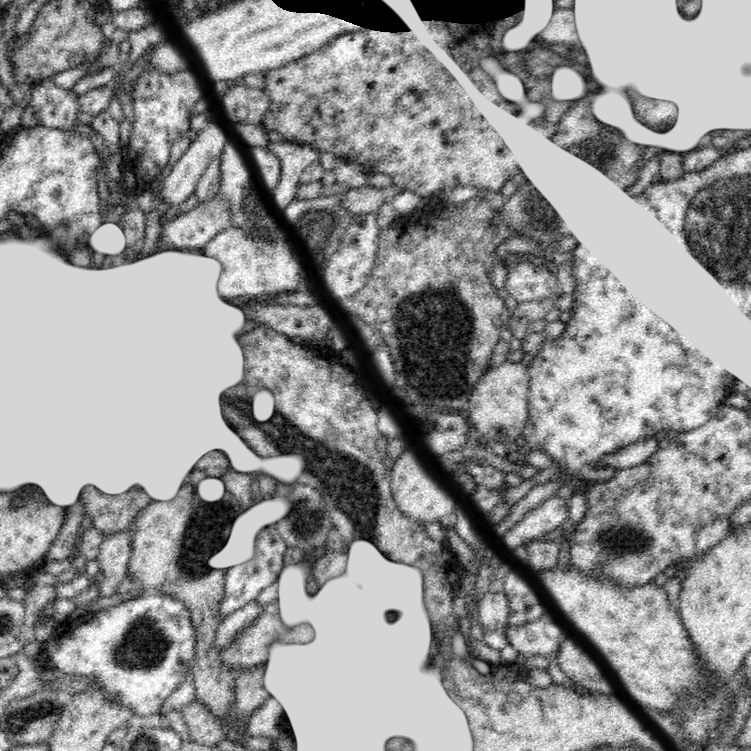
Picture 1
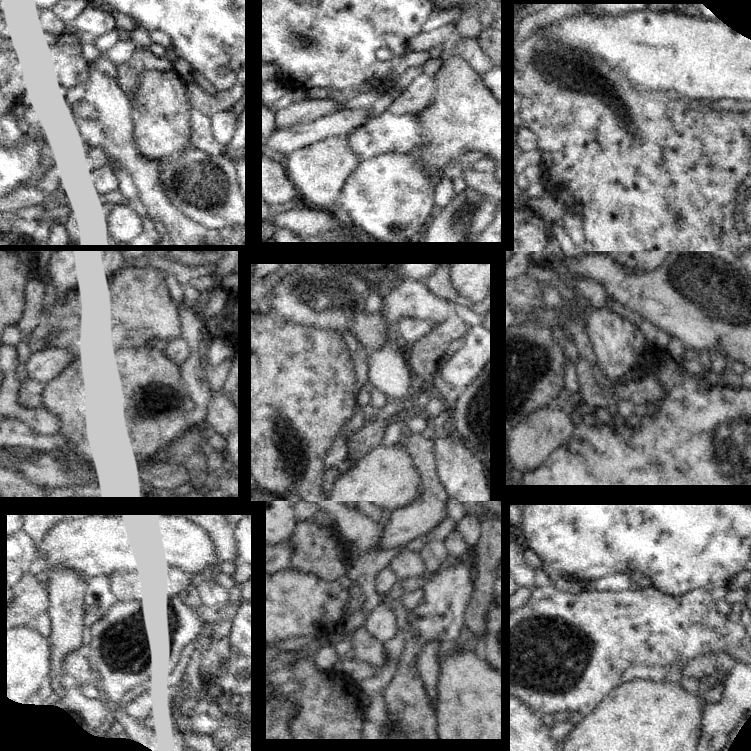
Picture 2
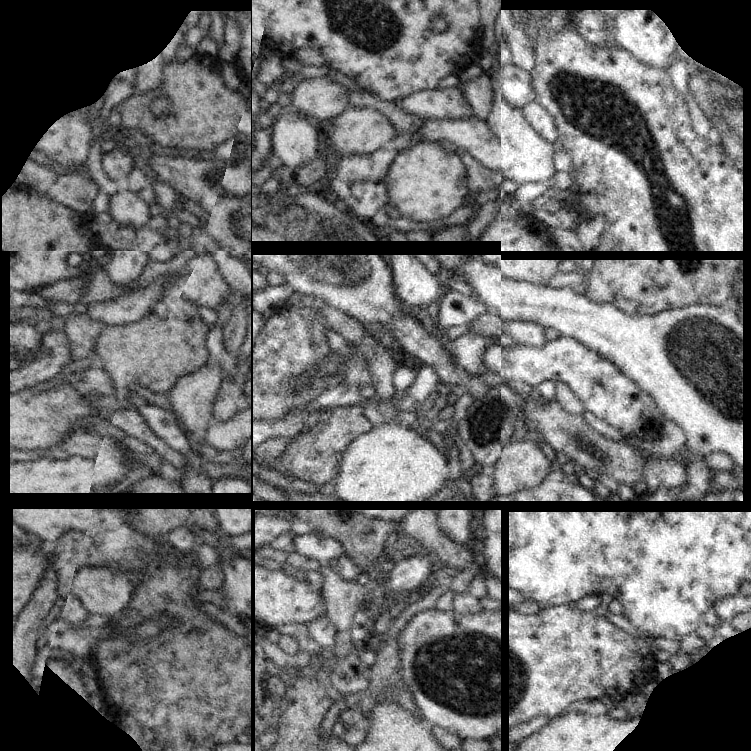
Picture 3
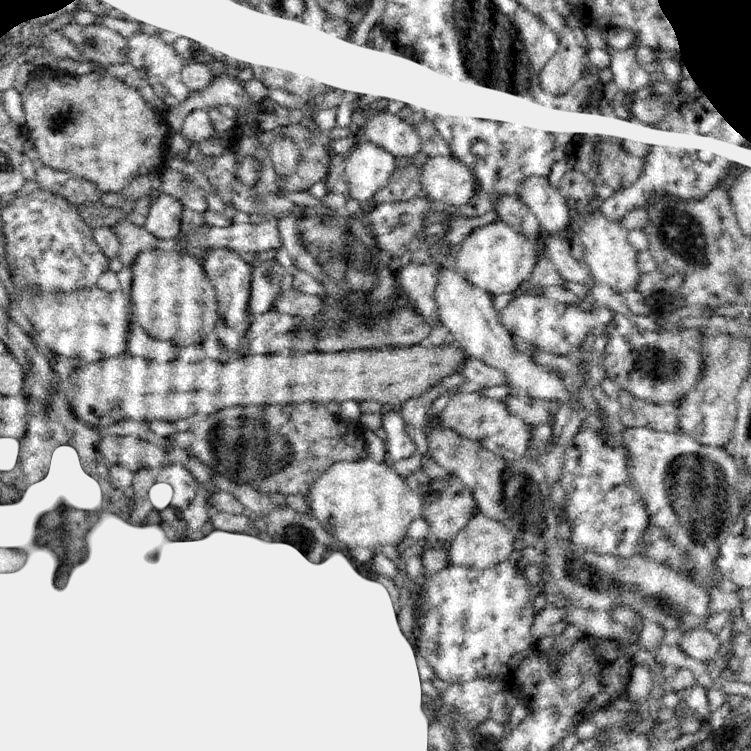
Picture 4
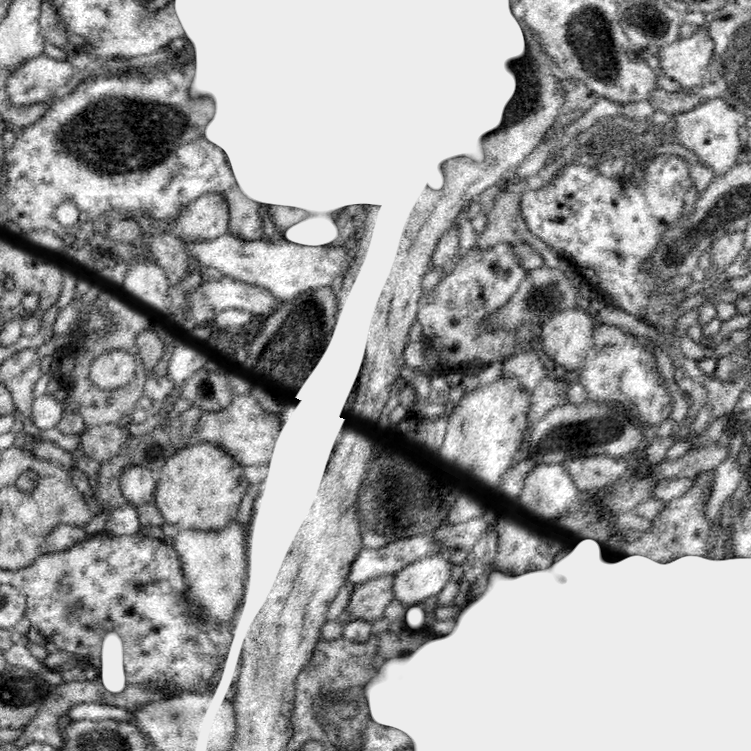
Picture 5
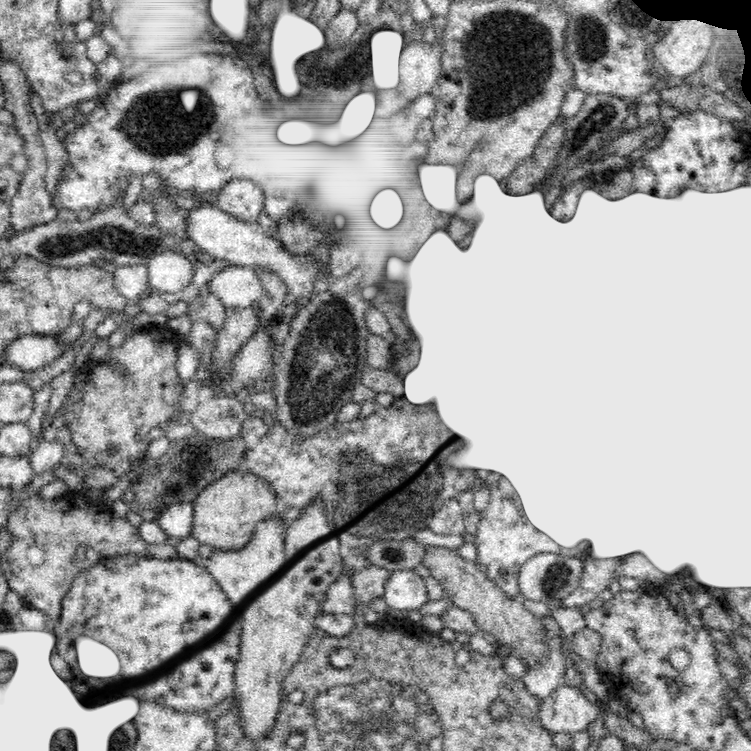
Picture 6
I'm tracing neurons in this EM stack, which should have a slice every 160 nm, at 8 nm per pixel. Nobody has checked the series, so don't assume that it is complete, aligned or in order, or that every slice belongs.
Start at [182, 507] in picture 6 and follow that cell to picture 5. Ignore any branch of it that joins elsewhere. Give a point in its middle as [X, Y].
[140, 486]

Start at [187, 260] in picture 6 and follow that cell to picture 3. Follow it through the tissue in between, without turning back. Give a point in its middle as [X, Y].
[296, 139]

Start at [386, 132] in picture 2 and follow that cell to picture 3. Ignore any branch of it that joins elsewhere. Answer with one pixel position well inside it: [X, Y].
[472, 135]

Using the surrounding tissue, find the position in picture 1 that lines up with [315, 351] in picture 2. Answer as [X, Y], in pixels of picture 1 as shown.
[306, 385]

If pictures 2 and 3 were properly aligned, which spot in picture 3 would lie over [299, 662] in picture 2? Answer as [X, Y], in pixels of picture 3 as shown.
[239, 645]

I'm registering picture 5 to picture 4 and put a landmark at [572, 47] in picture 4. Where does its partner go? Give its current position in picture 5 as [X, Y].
[137, 69]

